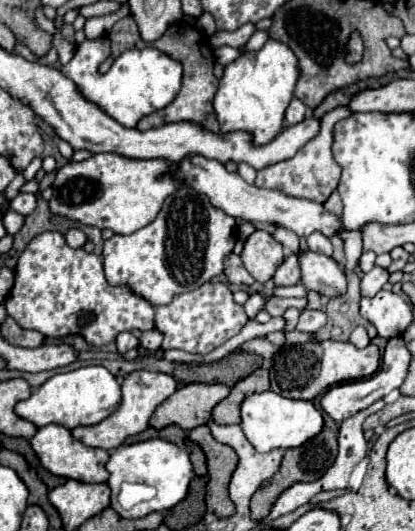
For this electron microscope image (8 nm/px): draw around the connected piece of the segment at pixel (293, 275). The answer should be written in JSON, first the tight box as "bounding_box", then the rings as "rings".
{"bounding_box":[273,253,299,285],"rings":[[[289,253],[283,263],[277,267],[275,277],[273,277],[275,285],[293,285],[299,281],[299,261],[297,261],[297,253]]]}

